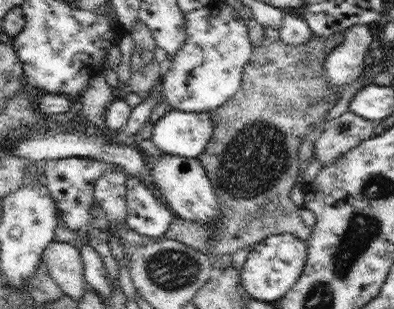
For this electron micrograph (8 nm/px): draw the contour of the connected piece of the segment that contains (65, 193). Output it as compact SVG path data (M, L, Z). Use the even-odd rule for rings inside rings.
M85 156L46 160L44 166L44 178L47 180L45 184L58 206L60 214L62 214L64 226L68 230L74 230L76 233L86 232L87 228L90 227L90 222L92 222L92 204L95 203L93 199L93 185L104 172L116 169L116 166L103 161L94 161Z

